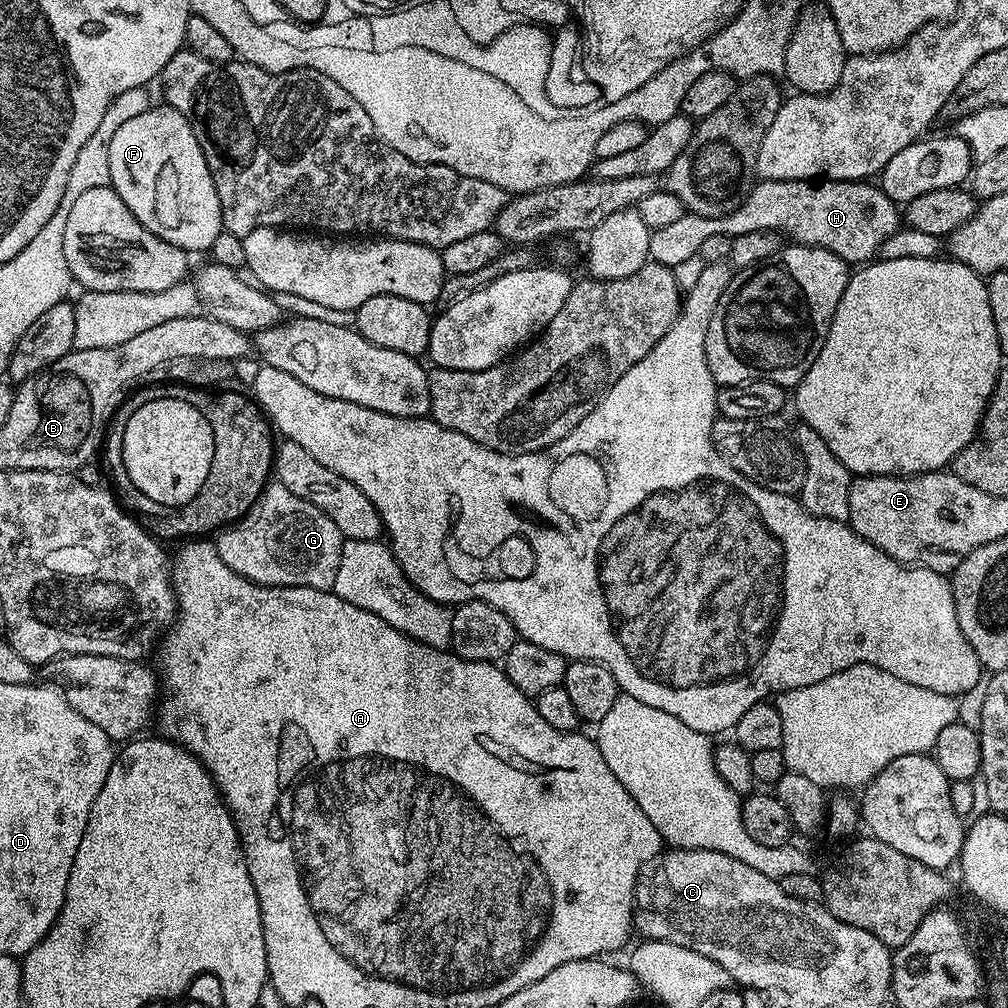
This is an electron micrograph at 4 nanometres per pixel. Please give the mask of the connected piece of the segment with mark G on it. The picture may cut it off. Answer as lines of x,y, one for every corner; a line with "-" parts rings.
274,480
265,485
250,511
229,530
221,531
214,543
219,557
226,566
256,584
306,586
310,589
329,591
334,584
334,578
337,577
344,541
338,526
326,517
326,514
322,514
322,510
318,510
313,503
306,502
305,499
291,493
286,486
282,486
280,481

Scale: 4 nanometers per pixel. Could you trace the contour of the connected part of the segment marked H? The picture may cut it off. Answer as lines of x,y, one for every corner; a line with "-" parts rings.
760,180
748,199
725,216
685,214
662,230
651,230
648,258
651,263
673,269
678,262
700,254
702,242
715,236
735,237
750,231
779,232
797,244
825,248
849,266
863,266
901,227
902,212
875,183
863,180

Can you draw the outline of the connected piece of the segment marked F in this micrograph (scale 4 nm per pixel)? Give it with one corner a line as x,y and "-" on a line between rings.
167,104
150,106
142,114
135,115
114,132
108,147
110,158
111,187
126,202
130,214
150,230
150,234
158,234
166,242
178,246
189,254
207,253
211,249
214,238
222,231
222,210
218,202
218,190
214,188
213,176
206,165
197,138
194,136
192,124
188,117
174,110

